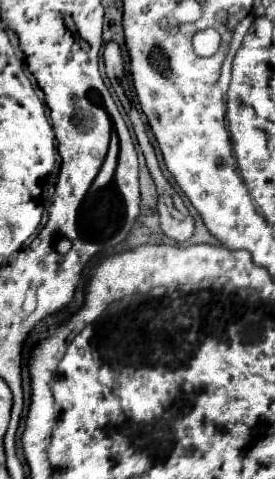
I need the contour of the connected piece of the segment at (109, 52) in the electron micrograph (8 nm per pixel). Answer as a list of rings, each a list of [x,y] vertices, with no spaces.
[[[106,43],[104,47],[104,65],[108,75],[120,75],[124,73],[124,59],[122,59],[122,49],[118,43]]]

